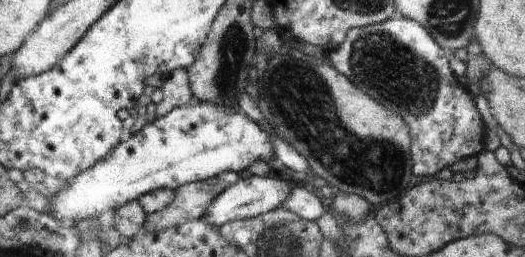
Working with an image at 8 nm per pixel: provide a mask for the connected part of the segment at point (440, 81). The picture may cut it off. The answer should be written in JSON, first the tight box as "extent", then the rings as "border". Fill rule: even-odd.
{"extent":[326,19,485,177],"border":[[[389,19],[385,23],[371,24],[365,27],[355,27],[349,30],[343,45],[326,54],[326,59],[331,59],[332,66],[338,72],[343,72],[361,91],[369,91],[377,103],[383,104],[398,115],[403,116],[408,124],[412,138],[413,175],[418,177],[433,177],[441,169],[451,167],[455,161],[465,157],[479,157],[479,153],[485,149],[485,125],[483,119],[473,103],[473,97],[459,85],[455,79],[452,67],[445,53],[441,51],[439,43],[427,33],[425,27],[409,19]]]}

